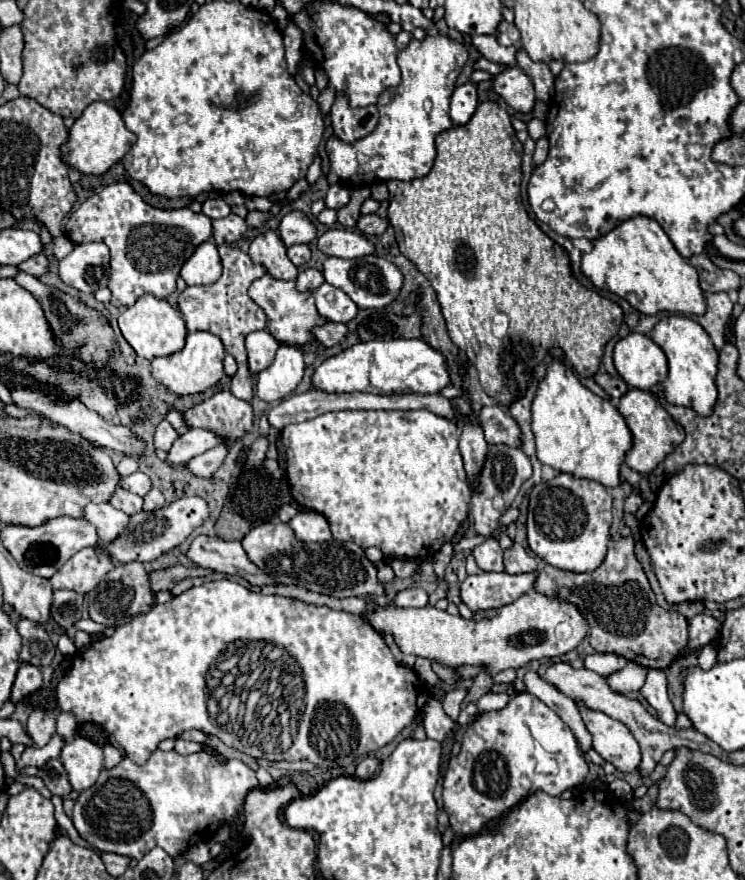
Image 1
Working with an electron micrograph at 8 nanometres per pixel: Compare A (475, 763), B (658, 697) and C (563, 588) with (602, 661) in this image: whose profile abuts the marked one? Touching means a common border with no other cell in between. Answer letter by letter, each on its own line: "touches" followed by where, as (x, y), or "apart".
A: apart
B: apart
C: touches (615, 654)

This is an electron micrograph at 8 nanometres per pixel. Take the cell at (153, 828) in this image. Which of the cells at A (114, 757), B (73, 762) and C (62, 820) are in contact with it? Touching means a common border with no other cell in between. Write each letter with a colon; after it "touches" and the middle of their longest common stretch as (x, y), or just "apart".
A: touches (114, 766)
B: touches (93, 783)
C: touches (79, 833)

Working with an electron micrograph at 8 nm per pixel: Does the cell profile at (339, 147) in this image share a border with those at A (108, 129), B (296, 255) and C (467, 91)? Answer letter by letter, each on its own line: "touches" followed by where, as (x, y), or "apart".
A: apart
B: apart
C: touches (449, 107)

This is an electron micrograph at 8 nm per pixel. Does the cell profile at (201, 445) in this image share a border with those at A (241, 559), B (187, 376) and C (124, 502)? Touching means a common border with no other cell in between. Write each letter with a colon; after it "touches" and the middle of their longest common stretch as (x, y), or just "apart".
A: apart
B: apart
C: apart

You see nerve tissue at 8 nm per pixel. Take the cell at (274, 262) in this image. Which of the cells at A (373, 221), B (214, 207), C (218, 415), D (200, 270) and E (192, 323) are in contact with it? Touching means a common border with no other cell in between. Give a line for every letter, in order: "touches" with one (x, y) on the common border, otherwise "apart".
A: apart
B: apart
C: apart
D: apart
E: touches (257, 262)

